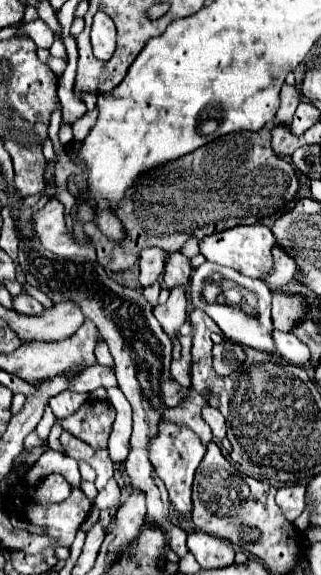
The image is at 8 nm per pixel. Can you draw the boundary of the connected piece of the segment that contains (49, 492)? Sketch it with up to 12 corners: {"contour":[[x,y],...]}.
{"contour":[[50,473],[36,489],[40,503],[58,503],[70,495],[70,483]]}

